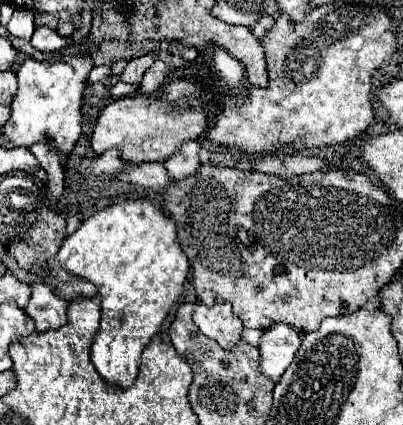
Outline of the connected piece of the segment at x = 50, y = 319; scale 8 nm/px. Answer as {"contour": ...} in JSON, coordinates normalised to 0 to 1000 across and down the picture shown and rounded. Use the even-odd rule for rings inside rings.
{"contour":[[[84,668],[79,701],[60,725],[60,734],[84,753],[94,781],[114,781],[114,776],[144,776],[169,758],[164,725],[169,725],[169,711],[159,701],[144,701],[124,682],[124,673]]]}

